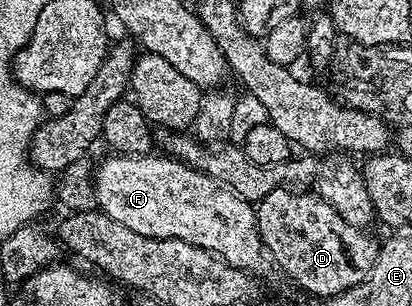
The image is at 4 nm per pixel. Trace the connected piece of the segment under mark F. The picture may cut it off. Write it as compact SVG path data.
M113 154L95 168L96 207L142 237L177 239L198 245L249 273L266 259L256 224L256 207L210 176L167 154Z

